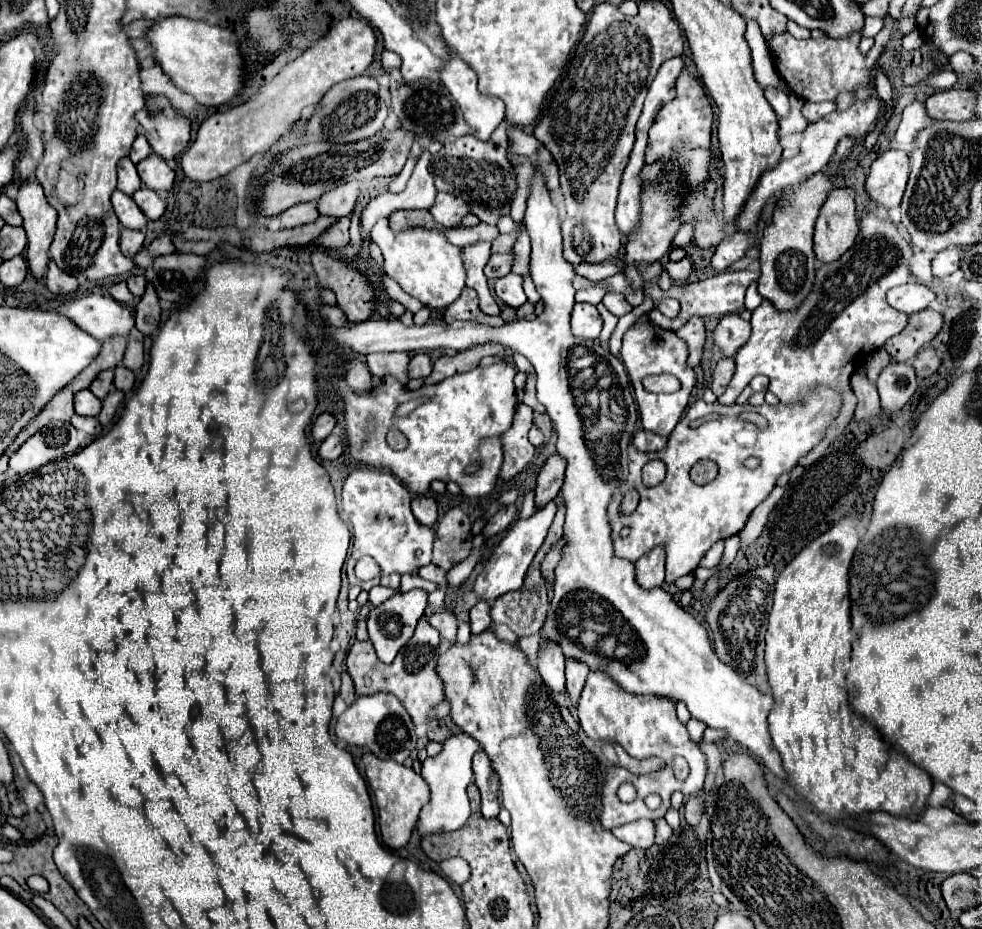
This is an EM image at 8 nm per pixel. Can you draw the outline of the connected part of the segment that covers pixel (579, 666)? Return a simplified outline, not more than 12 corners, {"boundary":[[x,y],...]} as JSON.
{"boundary":[[565,660],[567,692],[573,702],[579,700],[589,666]]}

